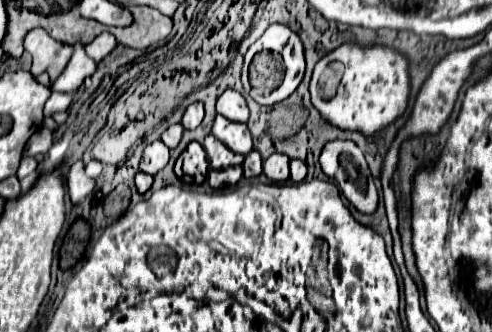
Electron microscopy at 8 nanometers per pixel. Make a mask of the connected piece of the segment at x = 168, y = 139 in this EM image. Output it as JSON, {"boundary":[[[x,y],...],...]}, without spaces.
{"boundary":[[[180,123],[170,125],[170,127],[162,133],[162,141],[164,141],[170,149],[174,149],[174,147],[180,143],[180,139],[182,139],[182,131],[184,131],[184,127],[182,127]]]}

